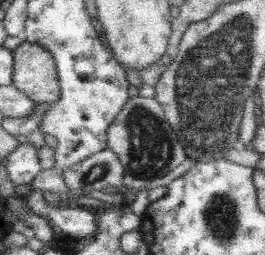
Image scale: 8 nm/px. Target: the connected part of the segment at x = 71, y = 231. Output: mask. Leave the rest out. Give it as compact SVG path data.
M33 191L27 196L18 195L16 199L26 202L39 216L51 222L58 232L73 238L85 238L97 230L95 214L83 206L57 207L45 202L43 191Z

